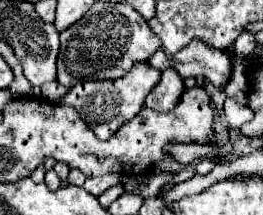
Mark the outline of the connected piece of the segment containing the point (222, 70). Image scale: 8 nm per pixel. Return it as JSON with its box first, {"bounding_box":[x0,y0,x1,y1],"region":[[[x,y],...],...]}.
{"bounding_box":[148,40,232,86],"region":[[[192,40],[186,48],[172,56],[158,50],[154,56],[150,56],[148,64],[158,70],[174,68],[182,78],[202,76],[210,80],[214,86],[226,86],[226,82],[230,82],[232,76],[230,56],[222,50],[210,48],[202,40]]]}

